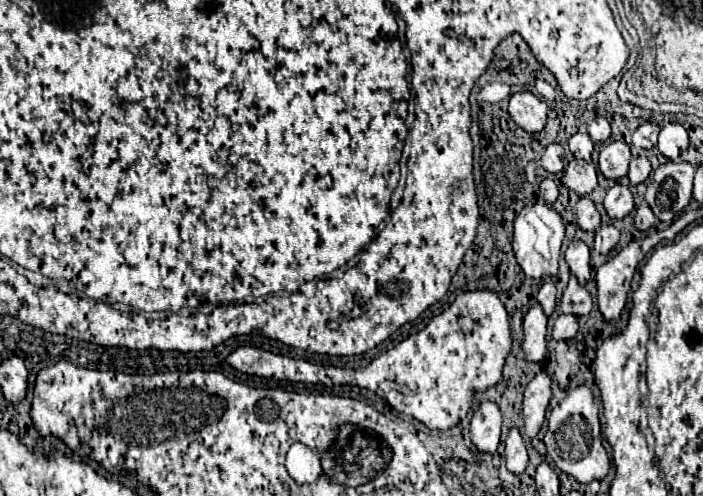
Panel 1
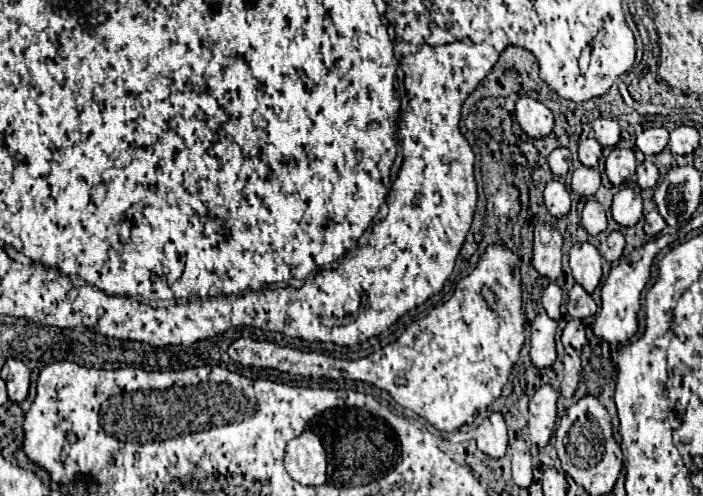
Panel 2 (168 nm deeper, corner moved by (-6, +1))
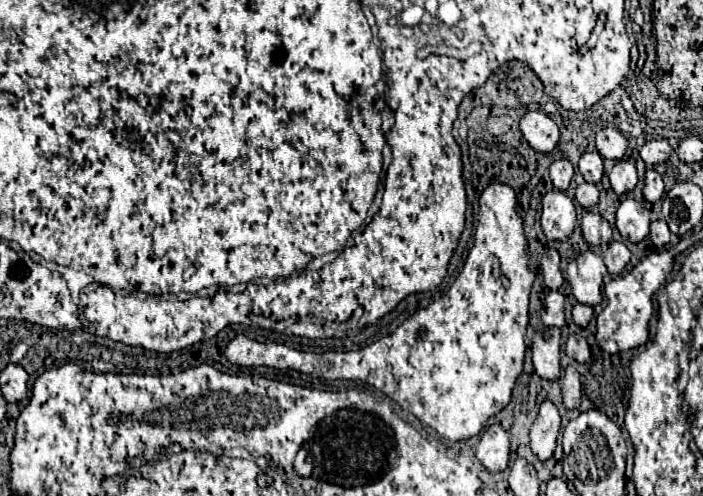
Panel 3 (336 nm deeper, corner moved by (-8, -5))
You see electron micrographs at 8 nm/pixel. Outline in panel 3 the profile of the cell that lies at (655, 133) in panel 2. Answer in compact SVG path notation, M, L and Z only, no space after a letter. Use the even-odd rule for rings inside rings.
M653 139L641 147L639 155L647 165L657 165L667 161L667 157L671 155L671 145L667 139Z

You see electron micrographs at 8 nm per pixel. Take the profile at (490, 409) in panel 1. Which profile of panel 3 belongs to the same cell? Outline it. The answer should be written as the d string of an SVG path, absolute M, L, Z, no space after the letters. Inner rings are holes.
M497 423L489 425L487 431L479 437L477 459L491 473L499 473L499 471L507 469L507 463L509 463L509 433L501 425L497 425Z

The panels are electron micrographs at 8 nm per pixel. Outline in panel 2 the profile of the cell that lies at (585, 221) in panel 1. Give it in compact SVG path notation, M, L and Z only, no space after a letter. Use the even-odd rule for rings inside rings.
M589 199L583 207L581 213L581 225L585 227L585 231L589 235L599 235L601 231L607 229L607 217L605 217L605 209L601 207L599 201Z

